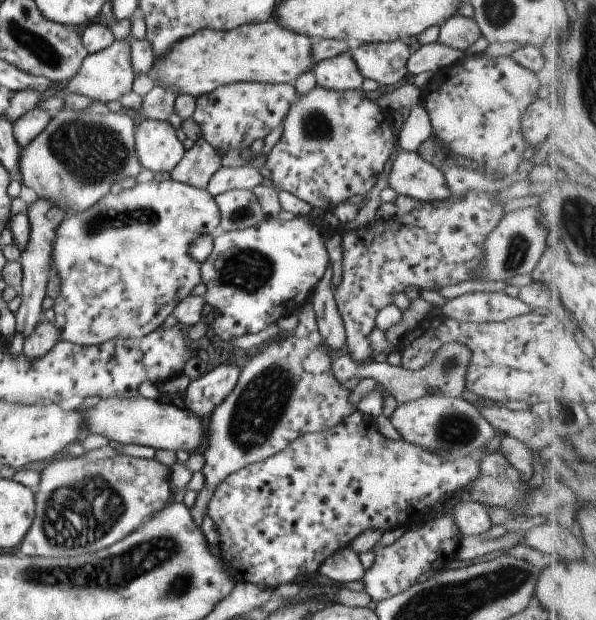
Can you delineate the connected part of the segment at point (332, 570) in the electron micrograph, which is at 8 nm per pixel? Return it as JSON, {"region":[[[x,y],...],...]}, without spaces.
{"region":[[[346,546],[326,558],[320,564],[316,575],[343,585],[362,578],[364,572],[360,556],[350,546]]]}

